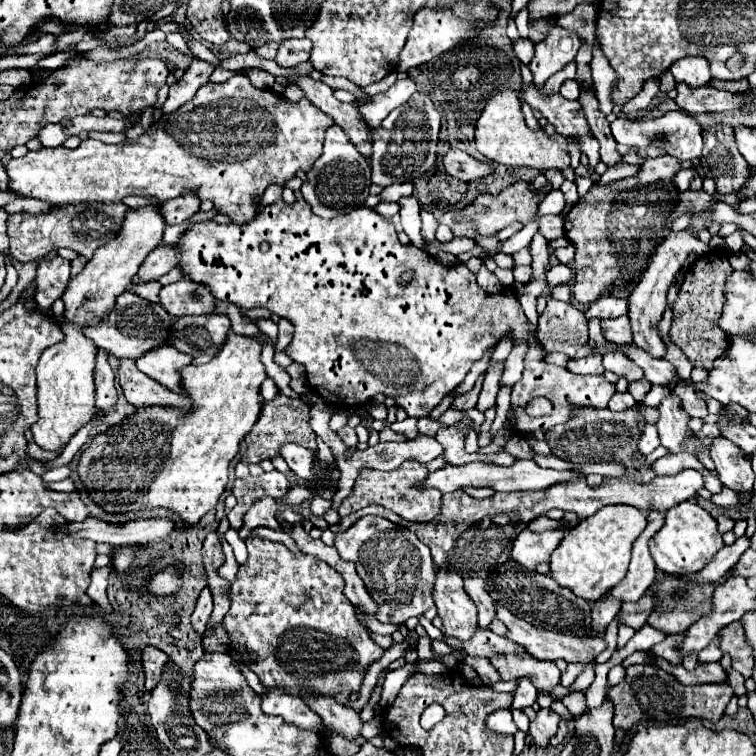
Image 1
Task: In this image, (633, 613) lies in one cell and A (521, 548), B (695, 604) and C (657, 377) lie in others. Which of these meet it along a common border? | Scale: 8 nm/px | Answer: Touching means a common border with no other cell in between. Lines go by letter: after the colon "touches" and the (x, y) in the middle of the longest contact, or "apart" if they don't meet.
A: apart
B: touches (654, 604)
C: apart

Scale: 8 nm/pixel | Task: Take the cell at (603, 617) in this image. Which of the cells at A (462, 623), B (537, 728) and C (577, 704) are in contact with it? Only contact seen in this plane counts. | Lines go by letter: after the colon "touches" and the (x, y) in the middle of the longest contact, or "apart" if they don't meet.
A: apart
B: apart
C: apart

